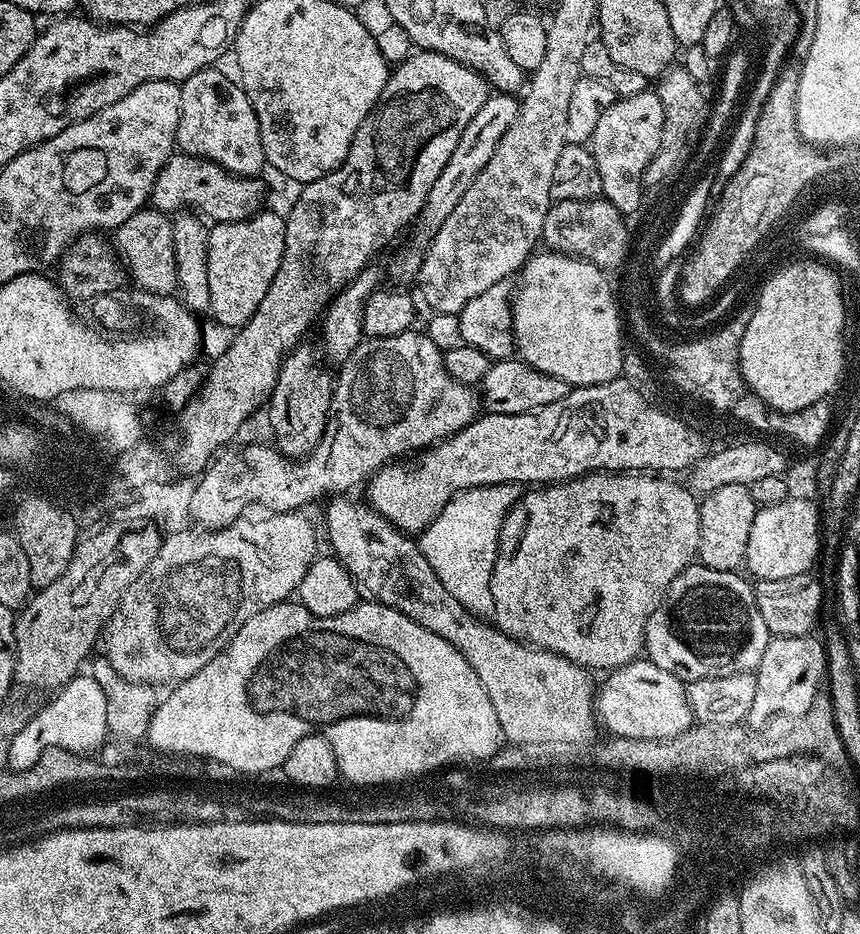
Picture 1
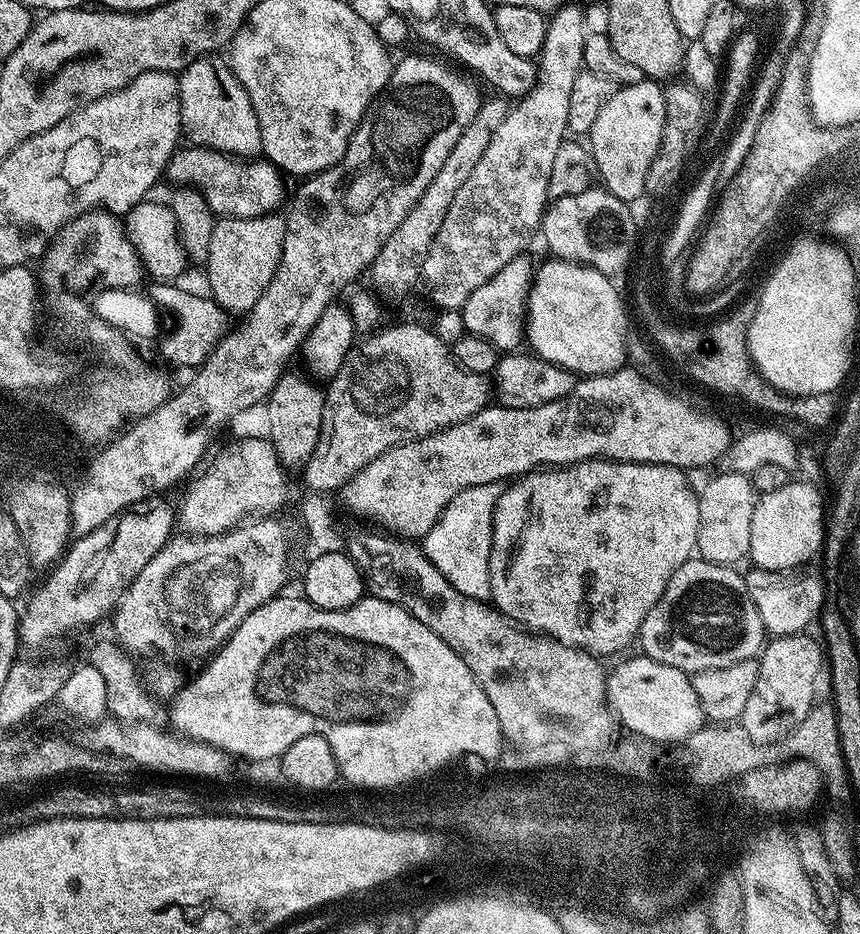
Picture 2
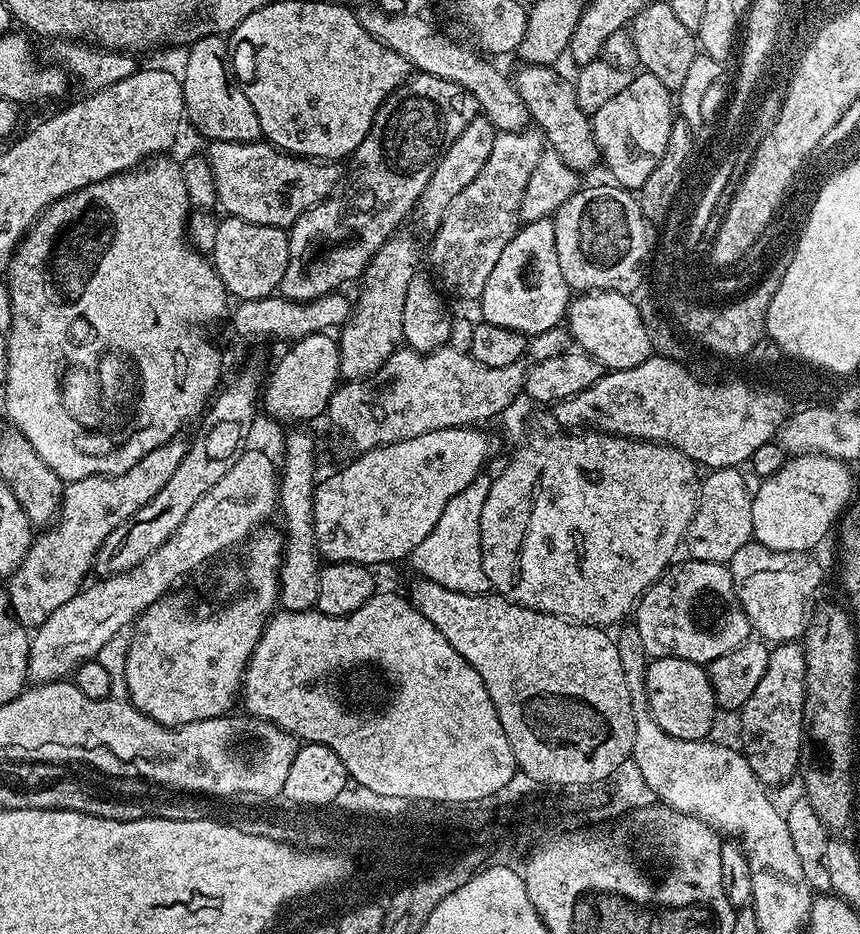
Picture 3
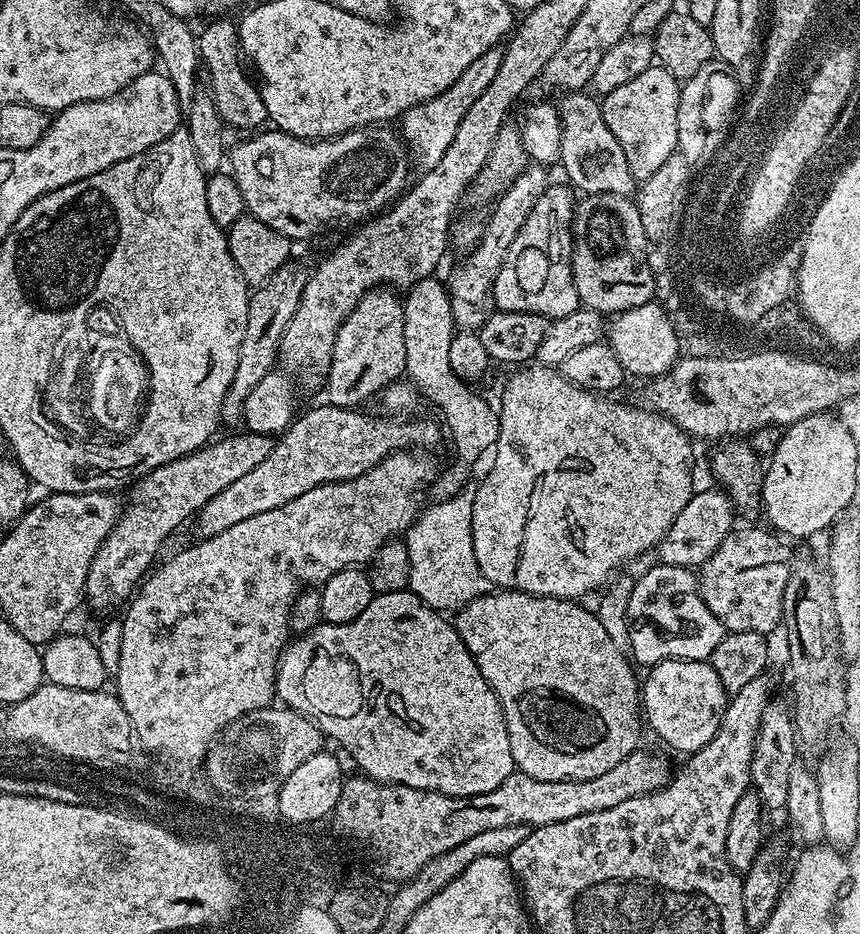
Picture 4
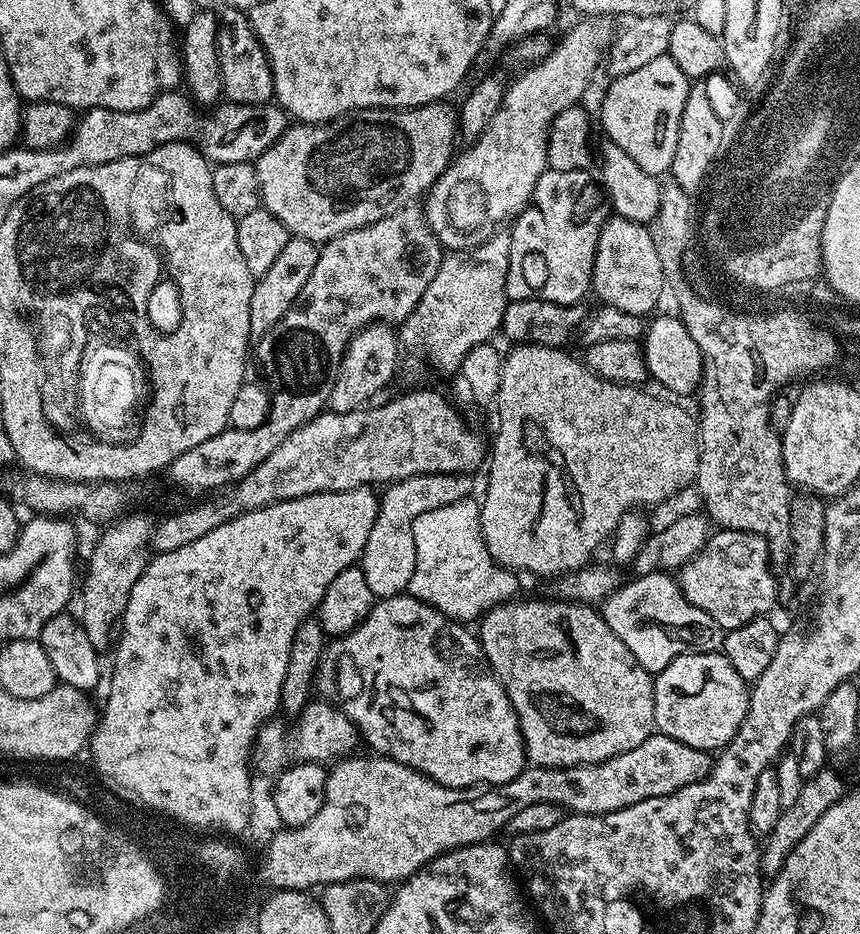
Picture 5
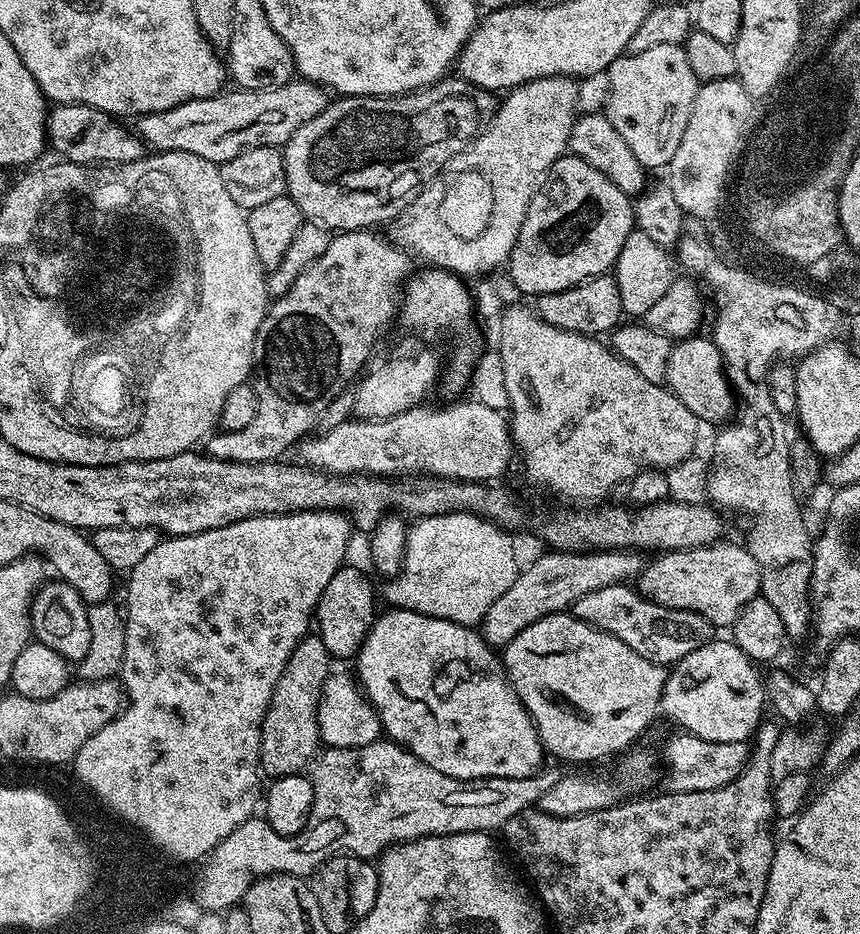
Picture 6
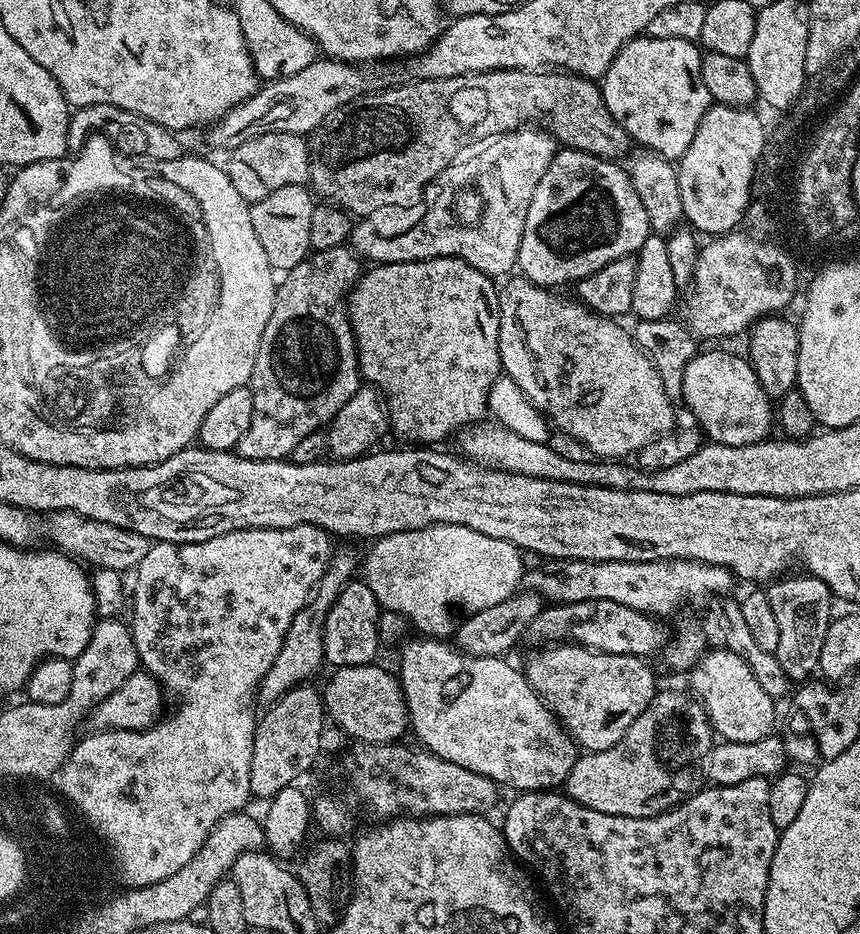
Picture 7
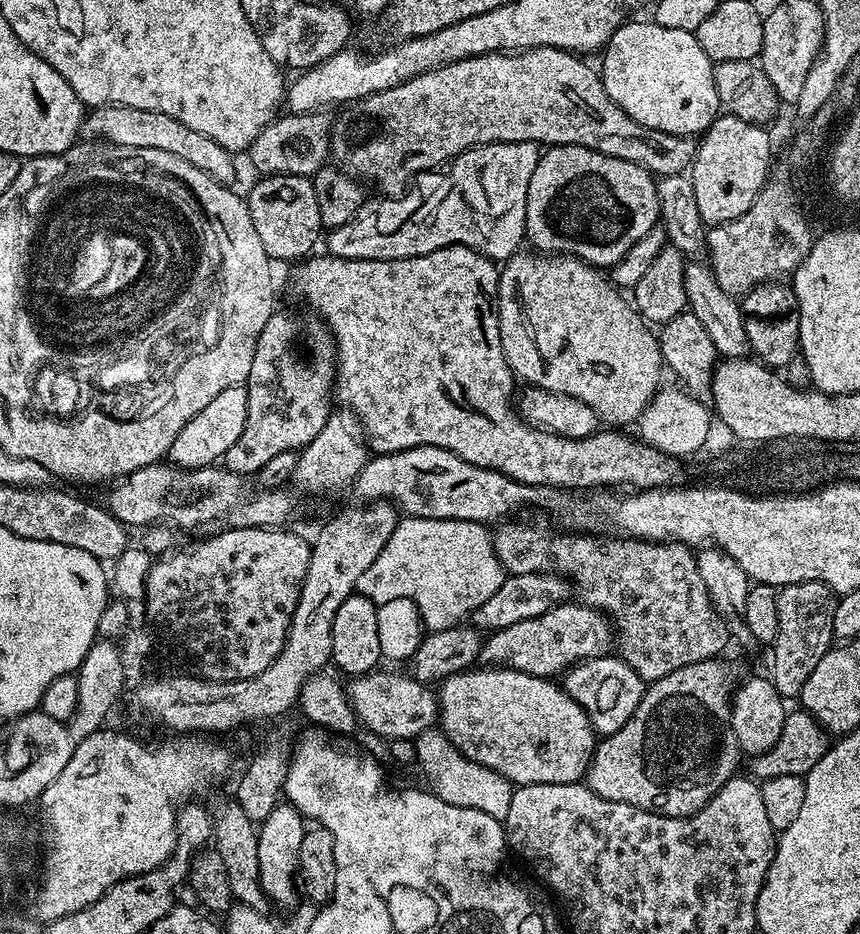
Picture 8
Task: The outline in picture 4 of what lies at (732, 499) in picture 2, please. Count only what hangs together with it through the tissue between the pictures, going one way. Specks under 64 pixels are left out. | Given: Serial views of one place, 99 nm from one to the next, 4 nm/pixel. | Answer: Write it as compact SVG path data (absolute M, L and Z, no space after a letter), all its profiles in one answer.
M711 486L705 492L693 491L690 502L682 506L682 514L674 518L670 530L660 539L658 545L659 563L670 566L682 566L683 568L699 569L722 546L722 538L730 534L734 527L732 519L738 516L737 509L732 507L732 500L728 493L719 487Z

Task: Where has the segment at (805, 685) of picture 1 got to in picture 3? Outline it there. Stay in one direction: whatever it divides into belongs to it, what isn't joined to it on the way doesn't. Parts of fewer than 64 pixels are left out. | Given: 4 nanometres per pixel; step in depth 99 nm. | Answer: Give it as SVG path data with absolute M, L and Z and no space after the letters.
M796 642L777 643L768 653L768 665L766 674L762 674L762 682L754 686L754 694L746 698L738 713L740 724L748 735L748 741L742 745L744 757L748 760L750 770L754 770L760 783L765 786L786 783L792 775L797 775L801 767L800 743L806 740L805 674L804 648Z

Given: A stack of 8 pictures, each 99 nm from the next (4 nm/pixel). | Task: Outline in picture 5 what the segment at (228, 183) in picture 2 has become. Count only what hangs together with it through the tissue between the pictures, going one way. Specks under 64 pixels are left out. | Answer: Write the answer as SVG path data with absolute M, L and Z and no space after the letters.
M437 102L434 104L423 104L420 108L359 108L353 112L347 112L345 116L334 118L325 124L293 123L254 162L258 186L260 187L261 205L268 212L273 212L282 222L282 226L286 226L286 230L292 236L301 236L307 240L313 240L318 246L323 246L328 241L338 238L350 230L358 230L362 226L370 226L382 218L394 214L394 210L419 201L427 193L428 189L432 187L433 182L448 168L454 156L452 147L455 146L456 140L458 141L458 116L453 109L451 112L446 105L447 103Z

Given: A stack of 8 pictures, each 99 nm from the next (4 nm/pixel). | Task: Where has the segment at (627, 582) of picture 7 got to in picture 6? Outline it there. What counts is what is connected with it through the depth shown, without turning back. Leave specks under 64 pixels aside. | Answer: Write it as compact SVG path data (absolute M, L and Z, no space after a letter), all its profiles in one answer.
M724 543L707 544L701 548L677 548L675 552L657 555L653 564L652 561L645 563L638 577L640 595L663 608L702 614L714 626L731 626L742 606L760 595L761 568L743 543Z

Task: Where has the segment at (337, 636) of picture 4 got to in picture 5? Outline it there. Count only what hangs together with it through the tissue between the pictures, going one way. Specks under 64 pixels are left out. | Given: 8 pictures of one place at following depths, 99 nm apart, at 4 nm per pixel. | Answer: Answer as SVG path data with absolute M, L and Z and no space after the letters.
M407 594L377 599L373 603L370 614L358 627L345 636L333 639L326 648L327 663L336 667L336 697L335 703L356 723L356 731L369 744L371 751L377 756L385 756L391 760L402 762L402 766L410 766L422 774L426 774L434 782L451 788L474 788L477 786L491 786L505 784L526 767L524 754L524 739L518 726L518 718L514 714L514 706L495 676L489 674L488 661L484 659L484 652L480 648L480 641L475 635L467 632L463 623L444 616L435 608L418 598Z

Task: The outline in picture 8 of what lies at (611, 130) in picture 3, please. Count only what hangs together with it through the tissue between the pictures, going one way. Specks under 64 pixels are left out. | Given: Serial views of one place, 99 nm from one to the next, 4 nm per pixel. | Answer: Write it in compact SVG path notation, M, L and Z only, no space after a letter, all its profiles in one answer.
M648 18L636 20L633 24L625 22L609 38L602 55L604 68L601 67L599 73L606 86L606 94L610 94L613 102L626 115L634 118L634 122L650 130L696 138L707 132L721 111L718 90L714 90L714 61L706 54L706 50L702 50L695 32L670 30L666 26L658 26Z

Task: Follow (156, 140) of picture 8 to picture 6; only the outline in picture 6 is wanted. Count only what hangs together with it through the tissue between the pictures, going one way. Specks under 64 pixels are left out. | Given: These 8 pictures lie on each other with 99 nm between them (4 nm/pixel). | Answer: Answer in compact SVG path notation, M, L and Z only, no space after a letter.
M57 104L48 114L48 144L57 152L61 161L85 166L115 166L117 164L133 164L136 160L143 160L146 155L146 145L135 131L127 132L119 128L119 123L110 122L108 113L98 110L94 106L85 104Z

